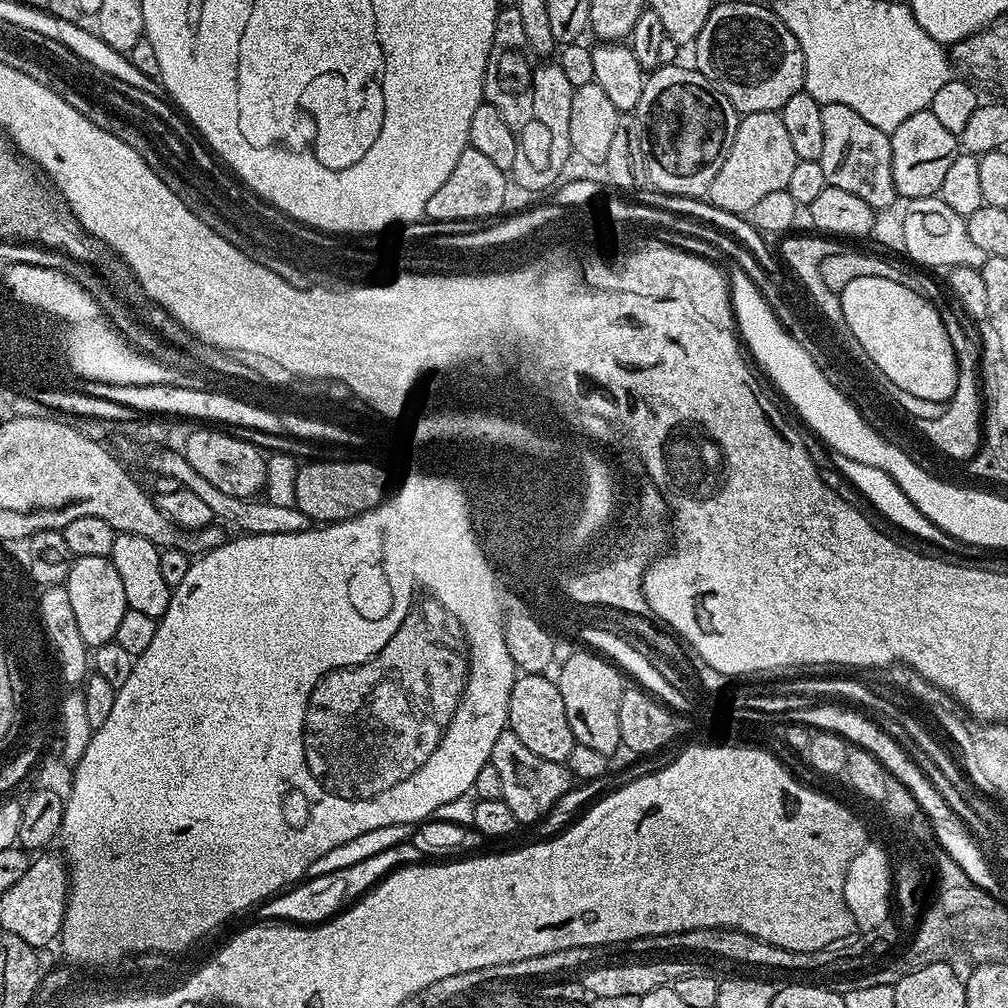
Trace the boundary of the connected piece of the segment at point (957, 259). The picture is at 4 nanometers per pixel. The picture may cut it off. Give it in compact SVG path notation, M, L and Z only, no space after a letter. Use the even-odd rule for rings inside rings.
M938 196L911 200L906 208L904 252L912 261L928 268L947 270L958 265L981 268L988 260L986 252L971 241L967 219L956 214Z

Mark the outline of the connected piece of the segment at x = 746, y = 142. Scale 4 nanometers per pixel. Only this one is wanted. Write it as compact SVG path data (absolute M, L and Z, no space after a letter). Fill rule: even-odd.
M779 112L743 113L726 162L722 162L722 170L714 174L706 200L724 211L747 214L765 194L788 187L796 162L794 146L786 135L786 126L782 126Z

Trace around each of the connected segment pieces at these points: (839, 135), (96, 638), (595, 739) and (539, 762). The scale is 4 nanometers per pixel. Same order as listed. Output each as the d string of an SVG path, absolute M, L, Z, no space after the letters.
M826 104L822 107L822 174L826 174L826 182L830 187L846 190L848 194L857 195L875 210L890 207L898 200L894 178L892 177L892 141L889 133L878 130L878 126L870 126L858 110L850 110L850 106L841 104Z
M77 556L72 561L67 580L63 583L66 594L70 594L70 607L74 609L74 619L82 633L82 642L95 650L103 644L111 644L118 634L122 614L126 614L128 603L111 556Z
M580 650L573 656L564 660L560 668L560 676L555 677L558 690L562 694L562 702L566 706L566 722L570 722L570 730L574 734L576 743L582 746L590 746L598 750L598 754L606 754L611 757L616 751L621 751L620 727L618 726L618 709L622 707L622 694L626 687L626 676L617 668L611 660L592 650Z
M510 730L497 732L490 750L490 762L502 777L502 798L520 826L542 819L574 785L574 777L564 764L538 758L538 754L526 750Z

